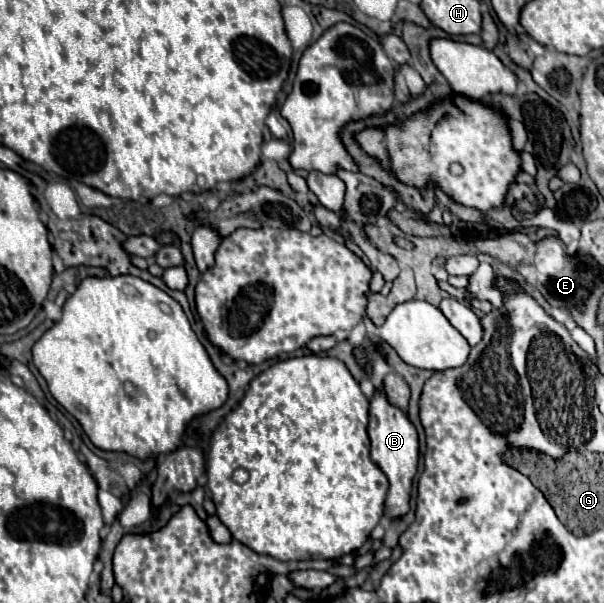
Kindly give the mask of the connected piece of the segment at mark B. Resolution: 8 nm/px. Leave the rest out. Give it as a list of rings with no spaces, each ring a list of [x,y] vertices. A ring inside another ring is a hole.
[[[375,388],[375,394],[369,400],[369,438],[371,438],[371,458],[373,462],[385,472],[389,478],[389,494],[385,500],[385,514],[391,518],[399,518],[409,510],[409,494],[411,494],[411,480],[417,472],[417,458],[419,458],[419,442],[417,430],[409,416],[393,406],[383,388]]]

